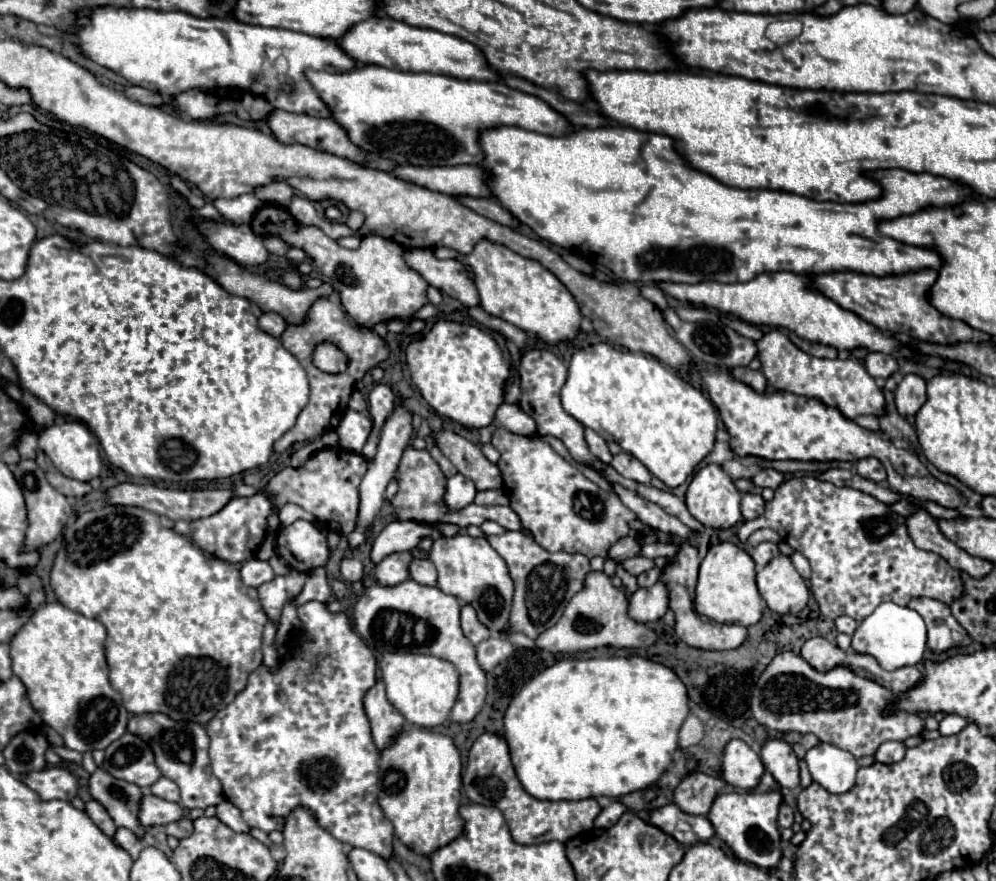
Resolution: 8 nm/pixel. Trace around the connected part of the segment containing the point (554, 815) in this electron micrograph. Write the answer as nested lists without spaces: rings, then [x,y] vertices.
[[[482,734],[468,754],[468,766],[462,776],[464,790],[468,798],[474,804],[482,806],[494,806],[498,808],[508,826],[514,842],[518,844],[542,844],[542,842],[568,842],[570,838],[578,836],[584,830],[590,830],[594,826],[596,816],[600,814],[600,806],[594,798],[578,800],[578,802],[548,802],[548,800],[536,800],[522,788],[520,780],[514,774],[514,766],[510,762],[508,744],[502,736],[496,734]]]

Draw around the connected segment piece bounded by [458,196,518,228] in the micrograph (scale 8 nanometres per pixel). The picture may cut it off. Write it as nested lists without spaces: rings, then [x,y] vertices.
[[[458,196],[458,202],[470,210],[474,210],[476,214],[484,216],[484,218],[490,218],[498,224],[506,224],[510,228],[516,228],[518,226],[518,220],[506,212],[494,198],[470,198],[470,196]]]

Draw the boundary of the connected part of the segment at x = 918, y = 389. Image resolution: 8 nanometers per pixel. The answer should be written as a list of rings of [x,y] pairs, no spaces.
[[[916,374],[904,376],[904,380],[896,388],[896,406],[902,416],[916,414],[924,406],[926,398],[926,382]]]

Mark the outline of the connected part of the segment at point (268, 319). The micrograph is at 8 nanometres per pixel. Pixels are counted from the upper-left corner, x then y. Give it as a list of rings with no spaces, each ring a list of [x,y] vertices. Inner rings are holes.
[[[268,312],[268,314],[262,314],[260,318],[258,318],[258,326],[264,330],[264,332],[268,332],[270,336],[274,336],[274,338],[280,338],[282,336],[282,332],[286,330],[286,320],[280,316],[280,314],[274,314],[274,312]]]

